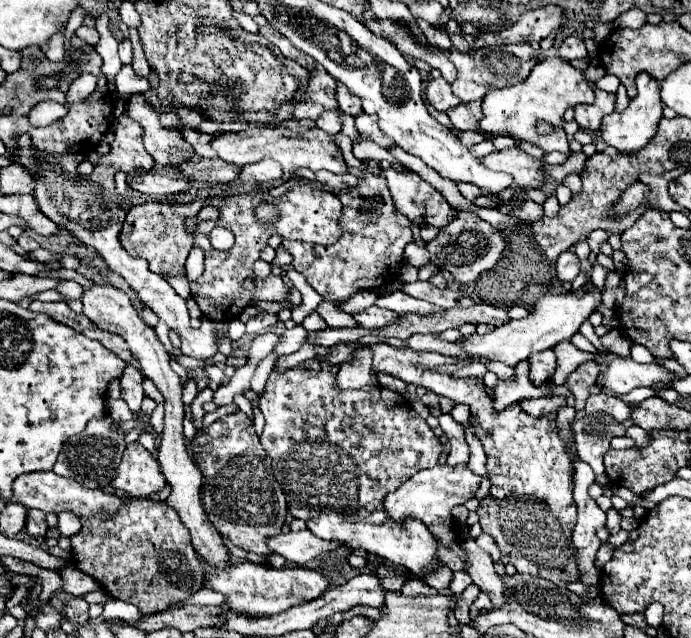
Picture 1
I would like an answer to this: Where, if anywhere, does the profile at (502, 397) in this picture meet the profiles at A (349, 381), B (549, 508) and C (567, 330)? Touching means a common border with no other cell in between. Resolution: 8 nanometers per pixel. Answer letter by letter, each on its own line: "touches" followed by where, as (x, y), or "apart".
A: apart
B: touches (503, 408)
C: touches (519, 362)

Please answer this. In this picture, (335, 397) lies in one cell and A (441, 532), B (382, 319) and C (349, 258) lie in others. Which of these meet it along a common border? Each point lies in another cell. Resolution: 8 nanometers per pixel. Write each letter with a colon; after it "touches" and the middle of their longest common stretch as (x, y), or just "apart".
A: touches (409, 517)
B: apart
C: apart

